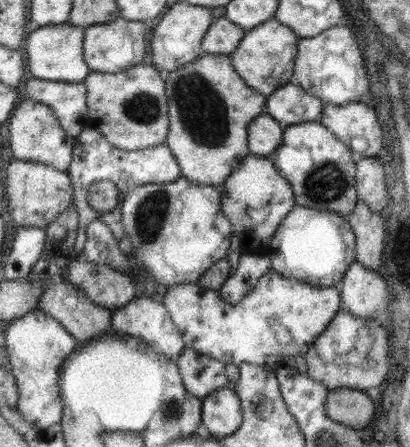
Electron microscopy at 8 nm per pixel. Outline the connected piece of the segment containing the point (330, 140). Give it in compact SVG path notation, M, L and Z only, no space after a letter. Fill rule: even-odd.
M309 121L297 123L297 125L289 125L284 127L283 141L281 145L266 157L273 166L279 170L279 173L287 179L291 185L294 199L299 205L311 207L316 210L329 210L348 218L350 213L357 205L358 193L356 192L356 162L354 161L353 151L342 141L339 141L331 131L320 122ZM289 147L297 149L301 155L297 155L297 159L293 157L293 163L285 163L285 151L289 151Z

